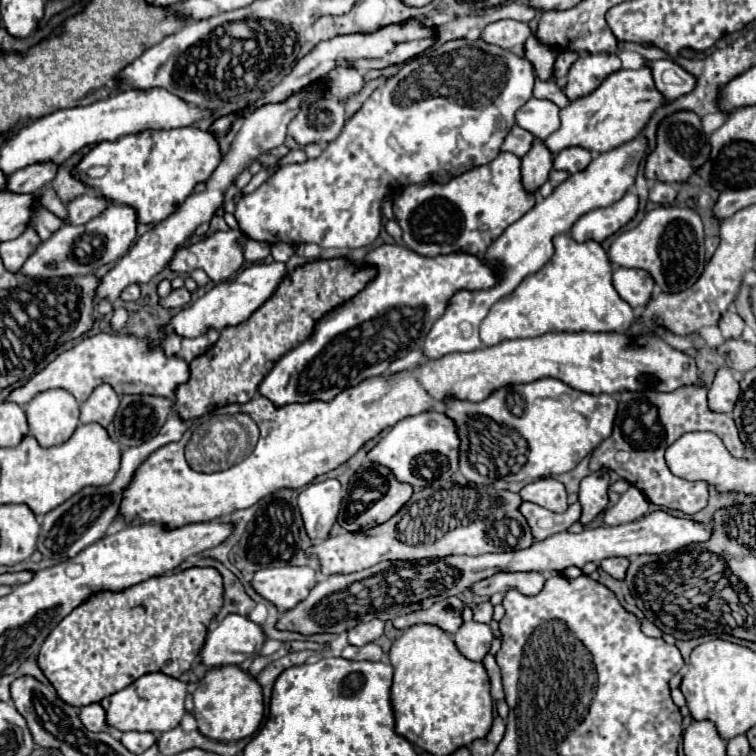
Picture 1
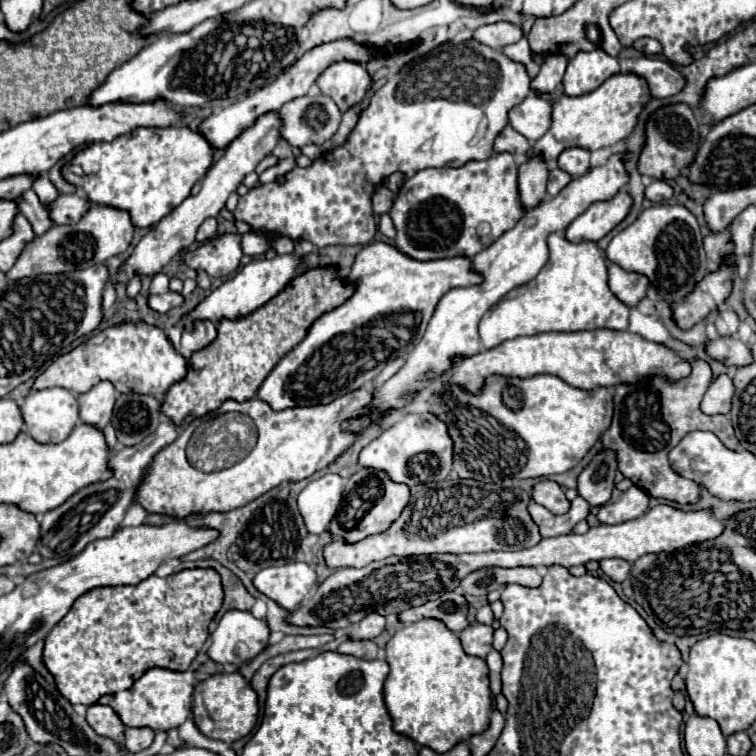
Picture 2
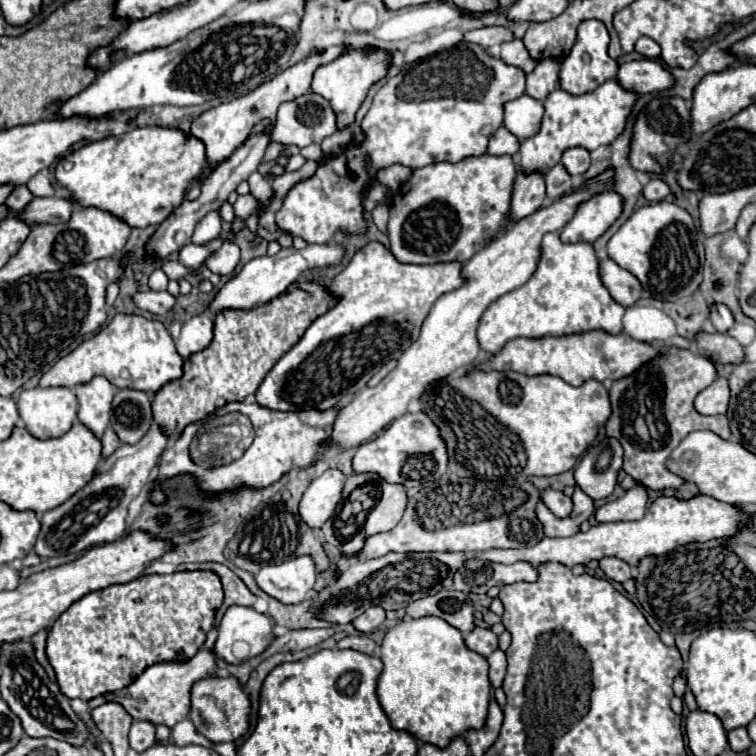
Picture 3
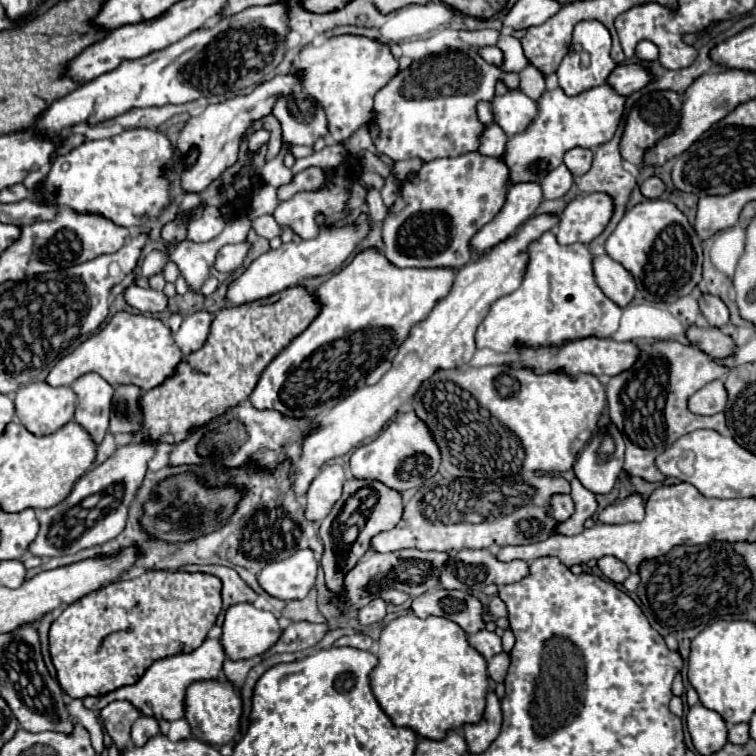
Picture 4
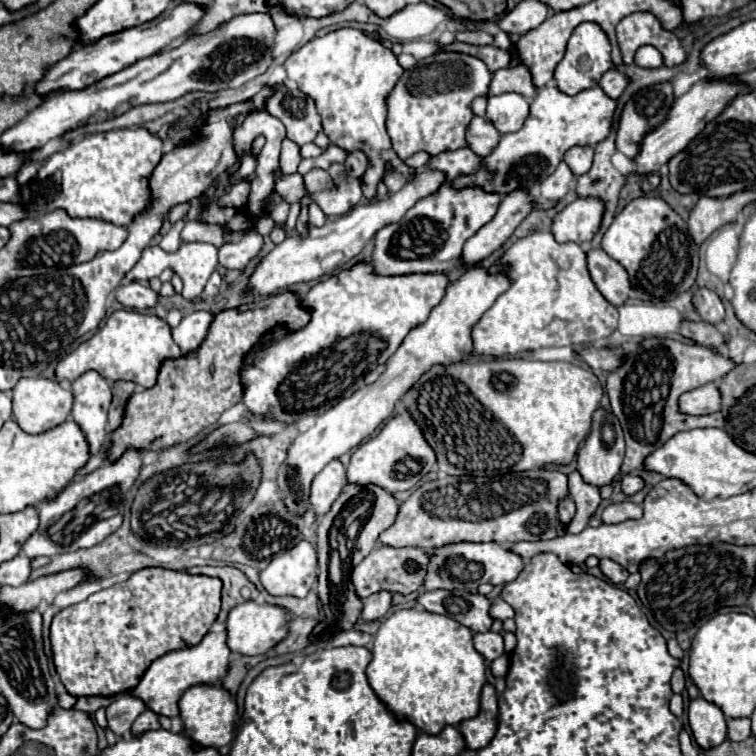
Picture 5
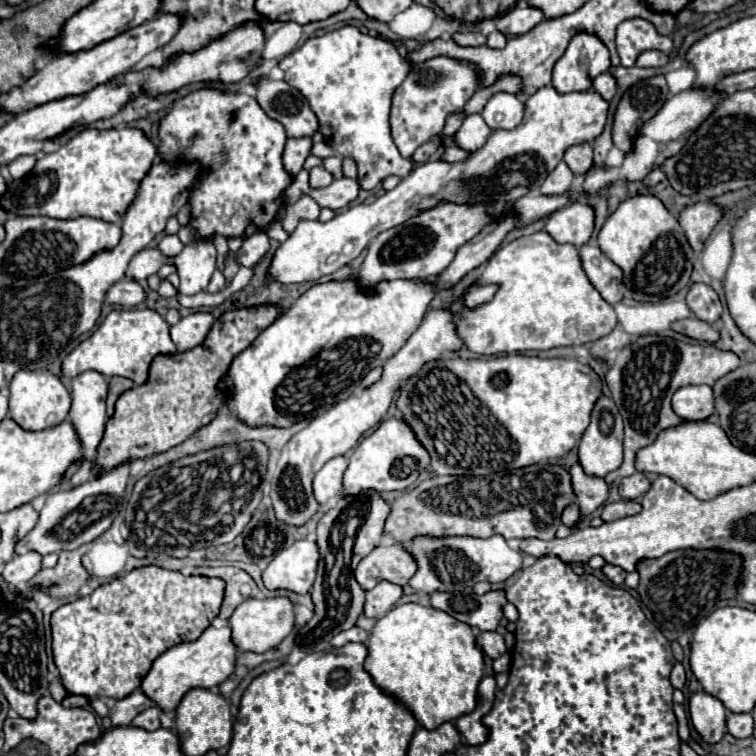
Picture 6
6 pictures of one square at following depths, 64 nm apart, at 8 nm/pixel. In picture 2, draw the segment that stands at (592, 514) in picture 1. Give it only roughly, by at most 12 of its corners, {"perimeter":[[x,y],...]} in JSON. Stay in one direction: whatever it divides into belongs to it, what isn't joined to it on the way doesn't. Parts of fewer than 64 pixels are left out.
{"perimeter":[[598,450],[578,474],[578,492],[602,506],[614,490],[614,450]]}

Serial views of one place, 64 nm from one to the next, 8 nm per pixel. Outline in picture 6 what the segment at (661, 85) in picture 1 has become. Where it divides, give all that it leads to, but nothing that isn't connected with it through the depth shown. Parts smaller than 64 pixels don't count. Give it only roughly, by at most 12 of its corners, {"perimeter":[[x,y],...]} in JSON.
{"perimeter":[[604,72],[592,82],[592,90],[612,100],[616,80]]}

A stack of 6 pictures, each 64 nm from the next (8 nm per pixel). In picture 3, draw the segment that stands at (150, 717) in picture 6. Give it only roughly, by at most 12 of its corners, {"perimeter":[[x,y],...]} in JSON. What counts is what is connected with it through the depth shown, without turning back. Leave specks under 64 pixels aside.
{"perimeter":[[136,720],[130,728],[130,746],[144,752],[156,742],[156,726]]}

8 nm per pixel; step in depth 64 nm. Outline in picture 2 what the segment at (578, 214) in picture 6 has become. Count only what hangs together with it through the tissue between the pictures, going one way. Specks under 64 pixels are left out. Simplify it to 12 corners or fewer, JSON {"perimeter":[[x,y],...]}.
{"perimeter":[[626,190],[590,204],[564,232],[598,242],[632,206]]}

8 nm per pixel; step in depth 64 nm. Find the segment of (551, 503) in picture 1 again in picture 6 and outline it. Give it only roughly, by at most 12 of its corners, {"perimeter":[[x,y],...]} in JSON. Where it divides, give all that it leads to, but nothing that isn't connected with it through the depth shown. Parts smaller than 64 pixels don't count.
{"perimeter":[[576,502],[564,510],[562,522],[568,528],[580,522],[580,508]]}

